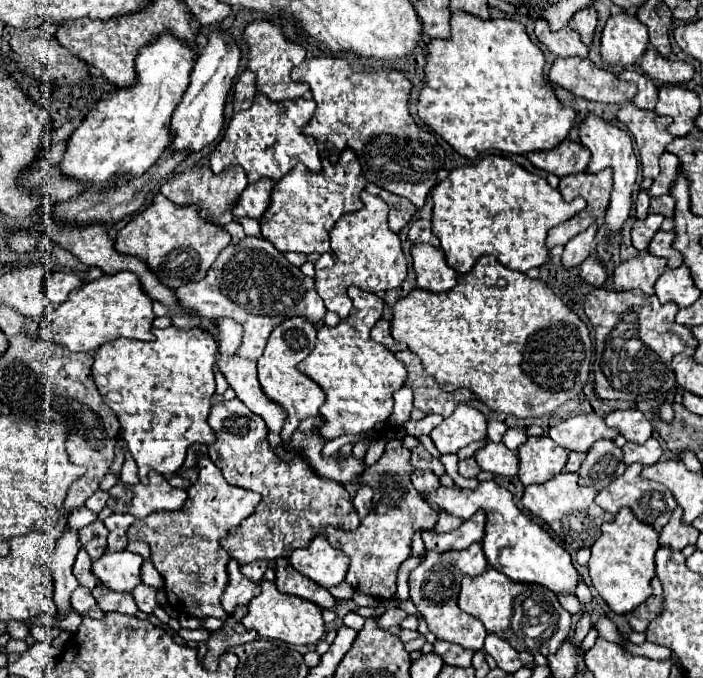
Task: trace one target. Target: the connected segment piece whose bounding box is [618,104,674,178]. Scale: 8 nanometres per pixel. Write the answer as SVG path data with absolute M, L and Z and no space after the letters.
M624 104L618 112L618 118L636 140L636 146L642 156L644 178L656 178L660 174L658 158L664 154L666 146L674 140L674 136L666 130L672 118L658 116L656 112L642 110L632 104Z

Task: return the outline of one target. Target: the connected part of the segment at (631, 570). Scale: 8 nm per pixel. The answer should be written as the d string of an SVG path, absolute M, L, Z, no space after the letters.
M622 508L614 522L604 523L601 531L600 538L592 544L588 562L592 586L616 614L628 614L652 594L650 580L656 576L654 554L658 550L658 534L652 526L642 524L630 508Z

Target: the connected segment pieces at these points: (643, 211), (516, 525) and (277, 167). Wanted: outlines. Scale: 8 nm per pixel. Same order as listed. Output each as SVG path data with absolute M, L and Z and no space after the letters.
M642 190L636 198L636 220L644 220L648 216L648 204L650 204L650 196Z
M494 480L480 482L474 490L452 486L440 486L432 492L422 494L428 504L436 506L442 512L458 516L462 520L470 518L474 512L486 512L486 528L482 538L482 550L492 568L500 570L514 582L532 582L542 584L552 592L574 592L578 584L578 572L570 562L570 554L538 524L526 518L520 508L514 504L512 494L498 486Z
M258 94L248 110L236 112L224 130L224 140L210 154L212 172L222 172L230 164L240 164L246 170L250 182L258 178L280 180L298 162L306 164L308 170L320 172L320 154L314 138L308 138L302 130L314 114L314 100L280 100L272 102L264 94Z

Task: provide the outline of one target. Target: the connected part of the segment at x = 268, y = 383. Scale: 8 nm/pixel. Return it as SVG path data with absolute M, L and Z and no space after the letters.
M302 316L288 318L272 330L266 350L264 350L262 358L258 360L258 380L262 384L262 390L266 392L266 396L270 400L278 402L288 414L284 428L282 428L282 442L284 444L290 442L290 436L294 434L294 430L298 428L298 424L304 418L318 415L320 406L326 400L326 394L322 392L322 388L312 378L308 378L306 374L302 374L298 370L300 360L304 360L308 356L308 350L300 344L314 344L314 342L316 342L316 326L312 322L308 322Z

